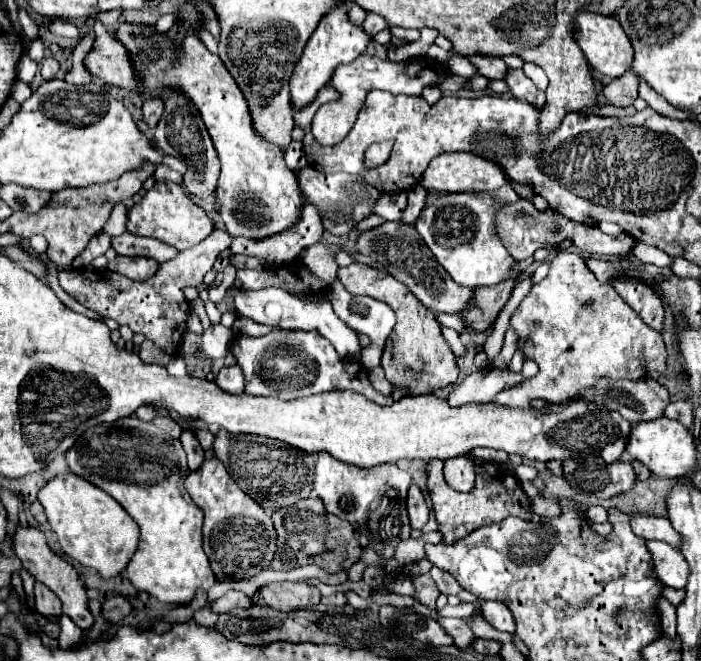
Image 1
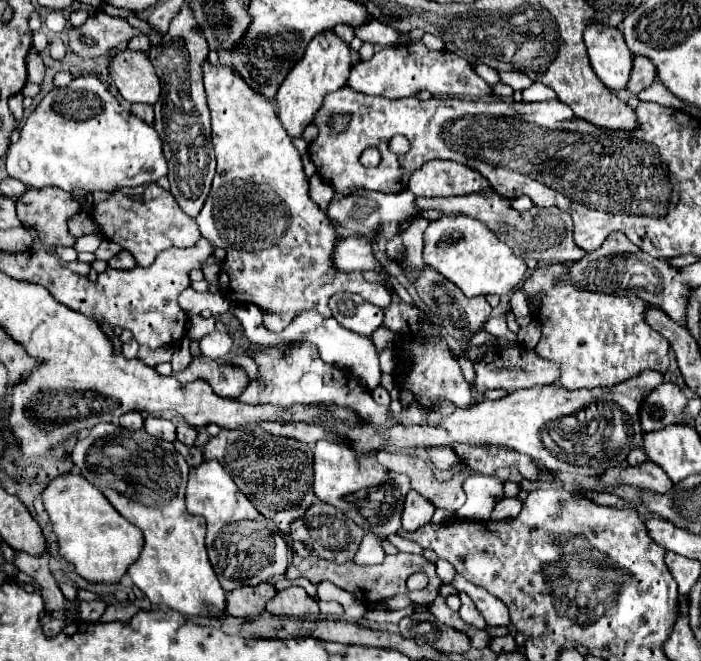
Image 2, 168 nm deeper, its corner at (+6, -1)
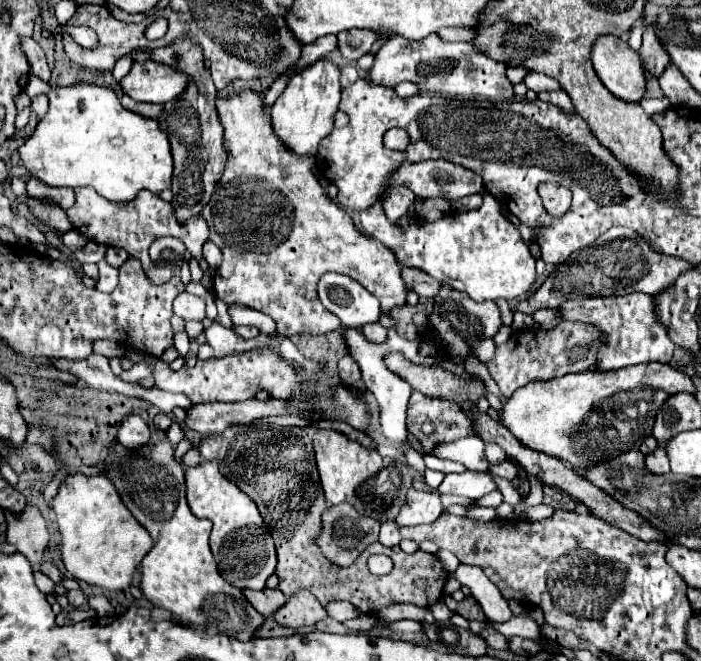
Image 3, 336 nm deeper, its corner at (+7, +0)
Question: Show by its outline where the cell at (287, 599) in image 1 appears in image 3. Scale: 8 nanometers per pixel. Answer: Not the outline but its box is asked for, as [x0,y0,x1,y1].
[275,591,327,627]

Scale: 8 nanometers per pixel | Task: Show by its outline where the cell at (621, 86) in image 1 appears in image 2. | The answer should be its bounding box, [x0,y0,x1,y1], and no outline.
[626,56,656,94]

